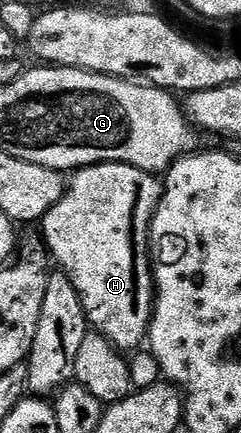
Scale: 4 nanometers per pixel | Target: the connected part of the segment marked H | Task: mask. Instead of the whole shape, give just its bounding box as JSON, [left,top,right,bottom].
[42,163,161,349]

